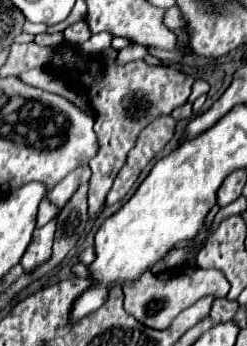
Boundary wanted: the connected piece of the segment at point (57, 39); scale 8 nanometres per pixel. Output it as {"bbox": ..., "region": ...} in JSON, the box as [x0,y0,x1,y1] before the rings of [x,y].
{"bbox":[35,33,63,45],"region":[[[43,33],[43,35],[37,35],[35,43],[39,43],[39,45],[61,45],[63,43],[63,33]]]}

